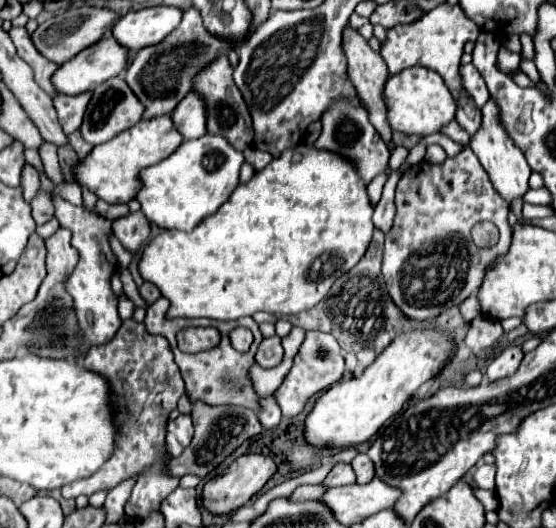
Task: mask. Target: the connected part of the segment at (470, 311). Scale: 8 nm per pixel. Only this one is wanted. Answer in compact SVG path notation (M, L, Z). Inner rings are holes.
M473 295L473 297L469 297L465 303L461 303L461 305L459 305L459 311L461 311L461 317L463 317L465 321L471 321L473 317L477 317L477 315L479 315L477 297Z

